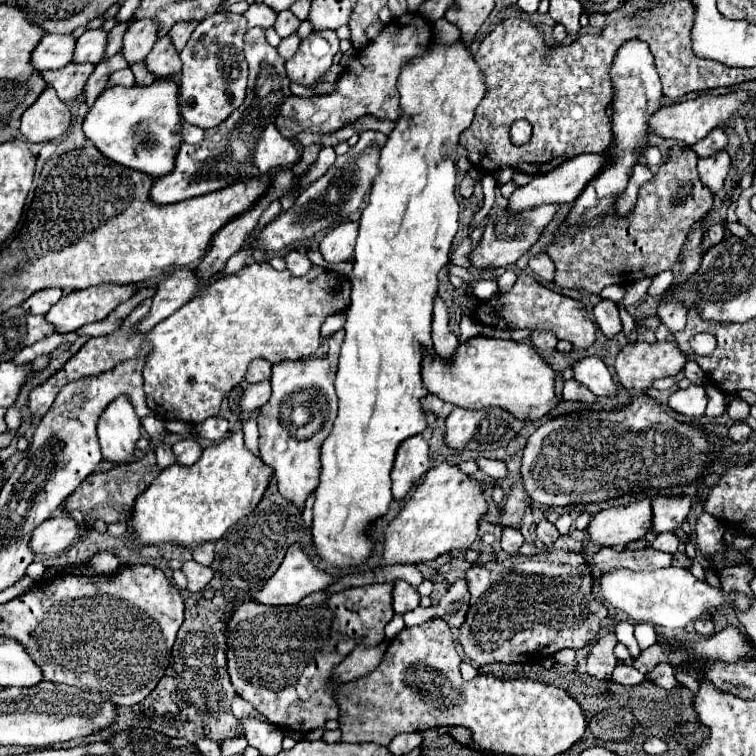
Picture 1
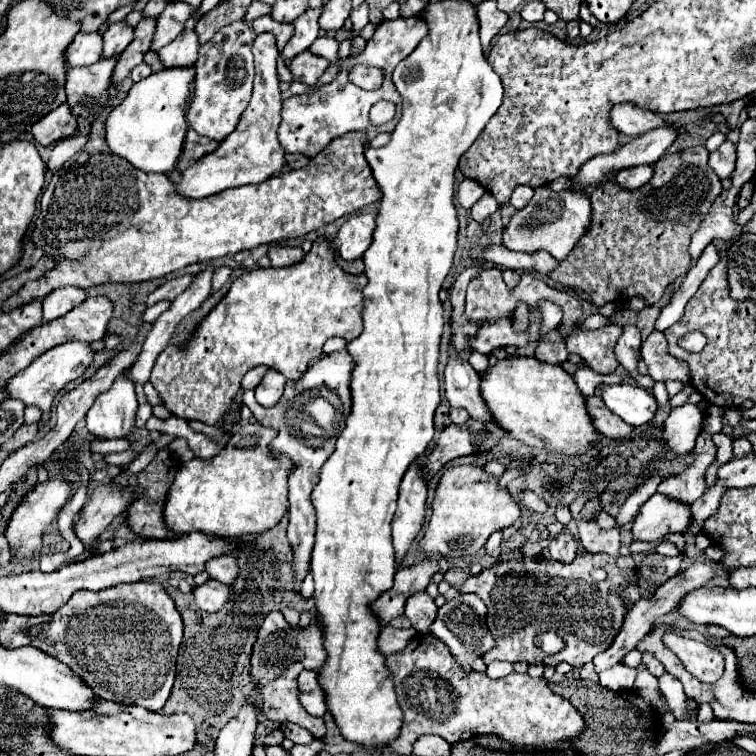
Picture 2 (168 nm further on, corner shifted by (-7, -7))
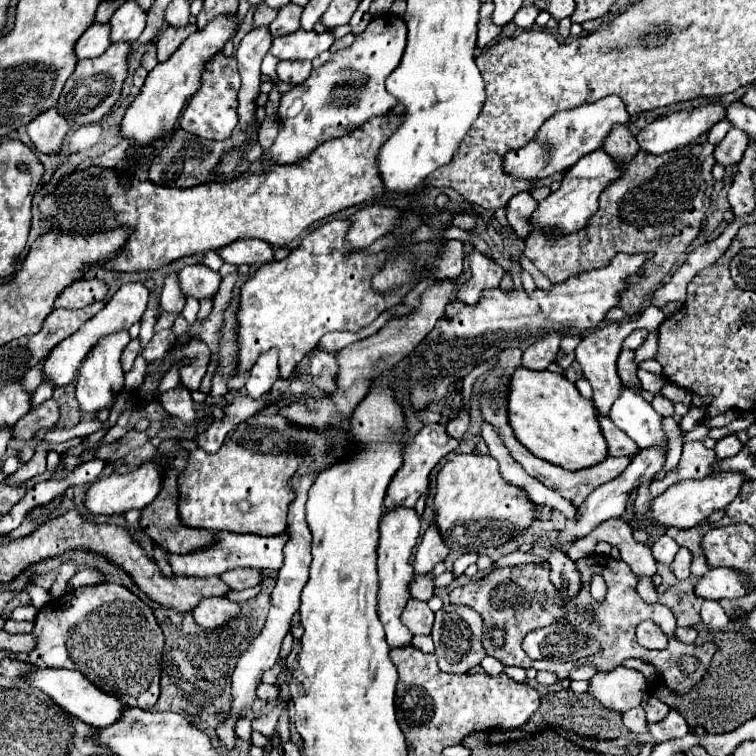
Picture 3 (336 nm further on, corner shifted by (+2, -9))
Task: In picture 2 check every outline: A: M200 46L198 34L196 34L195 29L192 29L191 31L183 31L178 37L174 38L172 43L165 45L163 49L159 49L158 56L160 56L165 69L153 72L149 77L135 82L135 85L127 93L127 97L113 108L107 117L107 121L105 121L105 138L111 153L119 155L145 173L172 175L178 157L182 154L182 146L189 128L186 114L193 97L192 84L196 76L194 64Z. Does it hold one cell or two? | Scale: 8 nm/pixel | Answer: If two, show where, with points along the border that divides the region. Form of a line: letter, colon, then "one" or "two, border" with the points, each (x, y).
A: two, border (193, 64), (189, 67), (165, 68)

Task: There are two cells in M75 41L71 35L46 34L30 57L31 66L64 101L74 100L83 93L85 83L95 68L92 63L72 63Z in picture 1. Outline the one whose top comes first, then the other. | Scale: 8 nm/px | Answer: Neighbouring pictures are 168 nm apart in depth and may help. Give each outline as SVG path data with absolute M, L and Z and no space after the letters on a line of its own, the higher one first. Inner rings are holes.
M46 34L31 54L31 66L40 73L67 66L72 63L75 41L71 35Z
M69 63L63 68L45 70L40 74L43 80L45 80L46 85L52 86L56 90L60 100L70 101L83 93L85 83L87 83L94 68L95 65L92 63Z

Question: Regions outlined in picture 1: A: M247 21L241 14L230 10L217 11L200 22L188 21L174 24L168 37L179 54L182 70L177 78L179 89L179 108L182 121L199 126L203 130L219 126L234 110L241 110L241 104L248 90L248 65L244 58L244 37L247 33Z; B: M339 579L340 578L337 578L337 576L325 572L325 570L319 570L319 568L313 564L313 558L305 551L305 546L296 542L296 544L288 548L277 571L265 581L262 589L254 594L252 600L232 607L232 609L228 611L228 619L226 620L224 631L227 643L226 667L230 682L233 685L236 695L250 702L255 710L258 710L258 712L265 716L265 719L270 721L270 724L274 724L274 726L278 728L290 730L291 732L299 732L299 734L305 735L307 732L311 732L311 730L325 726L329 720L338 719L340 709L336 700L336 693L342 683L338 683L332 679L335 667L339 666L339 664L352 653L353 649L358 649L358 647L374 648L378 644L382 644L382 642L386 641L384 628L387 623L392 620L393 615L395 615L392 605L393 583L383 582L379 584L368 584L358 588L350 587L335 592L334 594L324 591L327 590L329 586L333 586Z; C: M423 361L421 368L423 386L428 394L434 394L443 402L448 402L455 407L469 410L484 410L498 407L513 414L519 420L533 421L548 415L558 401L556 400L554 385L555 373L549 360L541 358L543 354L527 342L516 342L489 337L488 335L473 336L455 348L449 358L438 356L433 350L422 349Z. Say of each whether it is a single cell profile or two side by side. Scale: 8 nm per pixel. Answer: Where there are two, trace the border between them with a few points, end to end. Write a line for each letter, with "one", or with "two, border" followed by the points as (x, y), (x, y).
A: two, border (198, 22), (191, 31), (184, 46), (177, 52)
B: two, border (323, 591), (319, 590), (309, 593), (299, 601), (290, 604), (270, 605), (252, 600)
C: one

